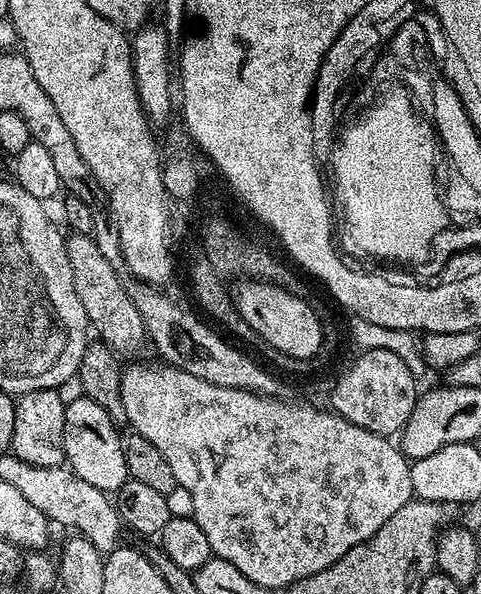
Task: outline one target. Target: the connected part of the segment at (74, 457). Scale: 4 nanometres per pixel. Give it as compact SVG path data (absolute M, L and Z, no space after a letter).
M81 395L79 399L65 406L65 425L63 426L63 446L65 464L83 482L110 494L117 493L130 479L125 457L125 445L118 425L108 416L107 410L92 398Z

